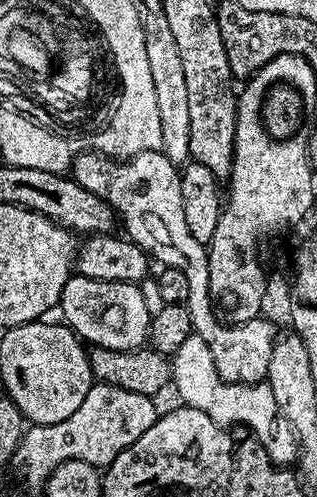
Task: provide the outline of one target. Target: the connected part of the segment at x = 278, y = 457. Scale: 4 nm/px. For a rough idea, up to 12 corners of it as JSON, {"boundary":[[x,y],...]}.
{"boundary":[[195,334],[171,357],[171,384],[184,407],[217,424],[246,424],[274,465],[290,463],[277,440],[268,383],[219,378]]}

